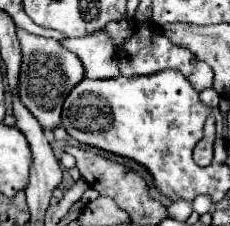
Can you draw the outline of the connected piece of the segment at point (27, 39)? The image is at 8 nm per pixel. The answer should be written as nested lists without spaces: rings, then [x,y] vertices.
[[[16,27],[16,33],[22,47],[22,73],[20,73],[22,103],[26,103],[26,109],[38,119],[38,123],[44,129],[56,129],[60,125],[60,111],[68,91],[72,91],[72,87],[80,79],[84,79],[82,63],[74,53],[60,47],[56,39],[30,35],[20,27]]]

